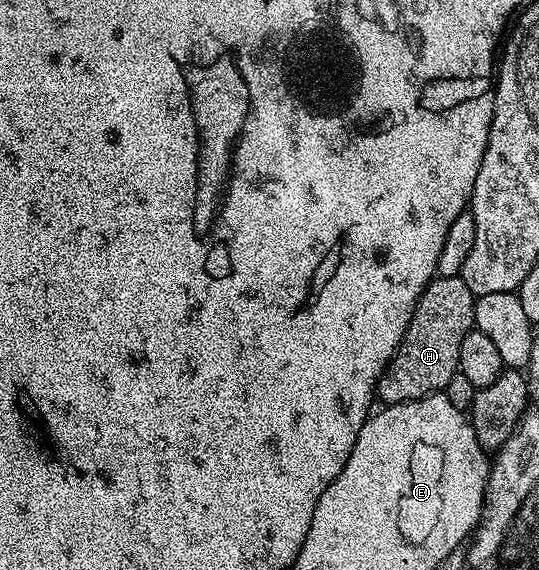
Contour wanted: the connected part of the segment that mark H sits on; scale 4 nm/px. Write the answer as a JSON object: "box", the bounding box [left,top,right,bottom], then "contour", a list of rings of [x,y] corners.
{"box":[376,276,475,406],"contour":[[[436,276],[426,285],[426,291],[419,298],[412,320],[404,332],[402,343],[378,381],[376,394],[379,399],[383,398],[381,401],[385,405],[395,406],[445,391],[448,380],[458,373],[460,344],[464,336],[475,329],[475,297],[460,276]]]}

